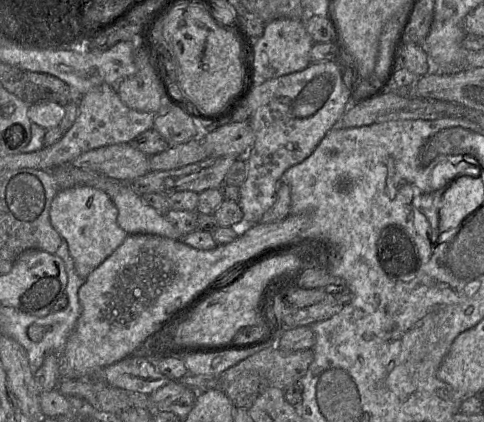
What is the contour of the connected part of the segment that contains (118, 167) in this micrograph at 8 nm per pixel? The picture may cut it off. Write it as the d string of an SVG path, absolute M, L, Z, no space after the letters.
M121 143L85 152L69 164L127 182L149 173L149 160L150 157L131 144Z

